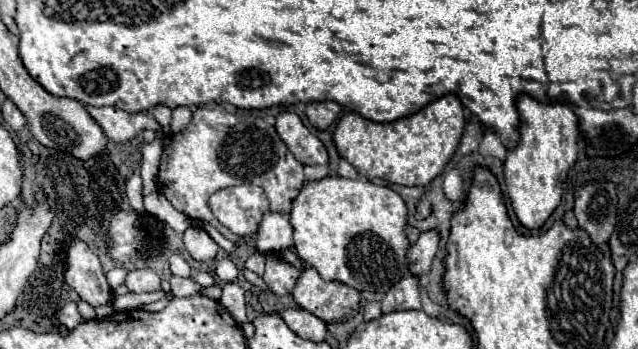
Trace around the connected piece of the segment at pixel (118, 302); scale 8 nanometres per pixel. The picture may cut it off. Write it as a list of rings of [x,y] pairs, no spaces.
[[[158,290],[158,292],[152,292],[152,294],[124,294],[124,296],[114,296],[112,300],[112,306],[114,310],[132,310],[132,308],[138,308],[140,304],[148,304],[148,302],[156,302],[160,298],[164,298],[166,292],[164,290]]]

